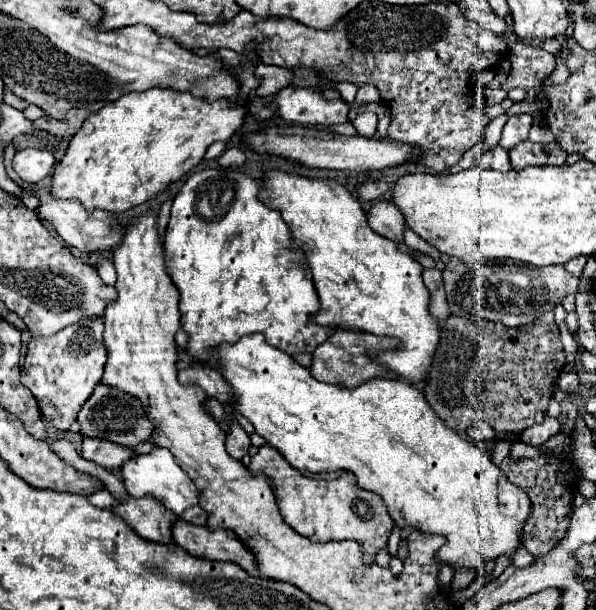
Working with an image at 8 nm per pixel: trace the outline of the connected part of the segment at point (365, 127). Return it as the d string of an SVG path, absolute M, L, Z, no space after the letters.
M363 112L353 121L353 127L361 137L373 137L377 133L377 115L373 112Z

